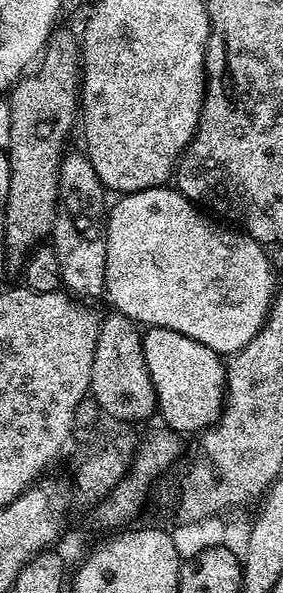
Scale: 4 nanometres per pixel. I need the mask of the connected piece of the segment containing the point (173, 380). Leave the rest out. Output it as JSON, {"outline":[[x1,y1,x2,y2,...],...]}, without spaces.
{"outline":[[148,328,143,333,145,367,149,367,149,379,153,381,155,404,162,424,180,434,198,435,211,428,223,414,227,395,227,370,225,361,205,343,189,339,172,329]]}

